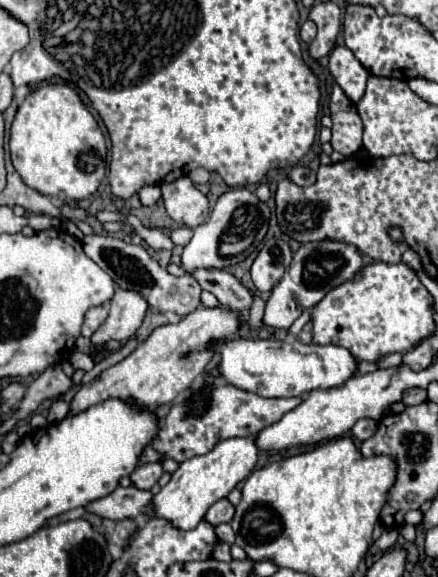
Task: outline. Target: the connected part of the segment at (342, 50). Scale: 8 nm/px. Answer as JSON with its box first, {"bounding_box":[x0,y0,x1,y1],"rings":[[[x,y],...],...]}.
{"bounding_box":[329,47,367,103],"rings":[[[335,47],[329,55],[329,71],[339,83],[339,87],[345,91],[345,95],[357,103],[365,93],[367,83],[367,69],[353,57],[353,53],[347,47]]]}

